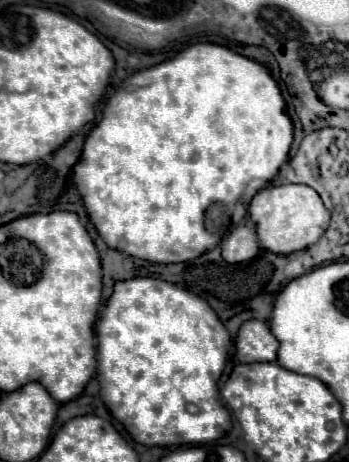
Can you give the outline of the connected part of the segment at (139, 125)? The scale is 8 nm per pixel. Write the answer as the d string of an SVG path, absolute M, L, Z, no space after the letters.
M212 43L190 45L188 49L184 49L160 65L136 71L122 83L122 87L108 101L104 111L106 113L102 121L86 137L84 159L80 157L80 161L77 161L73 167L74 187L86 205L90 221L94 223L94 227L98 229L100 237L108 247L112 249L118 247L118 251L126 255L146 259L152 263L182 263L182 261L196 259L202 253L214 249L222 241L222 237L244 219L252 197L274 179L282 163L288 159L288 151L292 145L292 121L284 111L284 99L280 95L276 81L270 77L268 69L248 57L242 57L222 45L212 45Z

